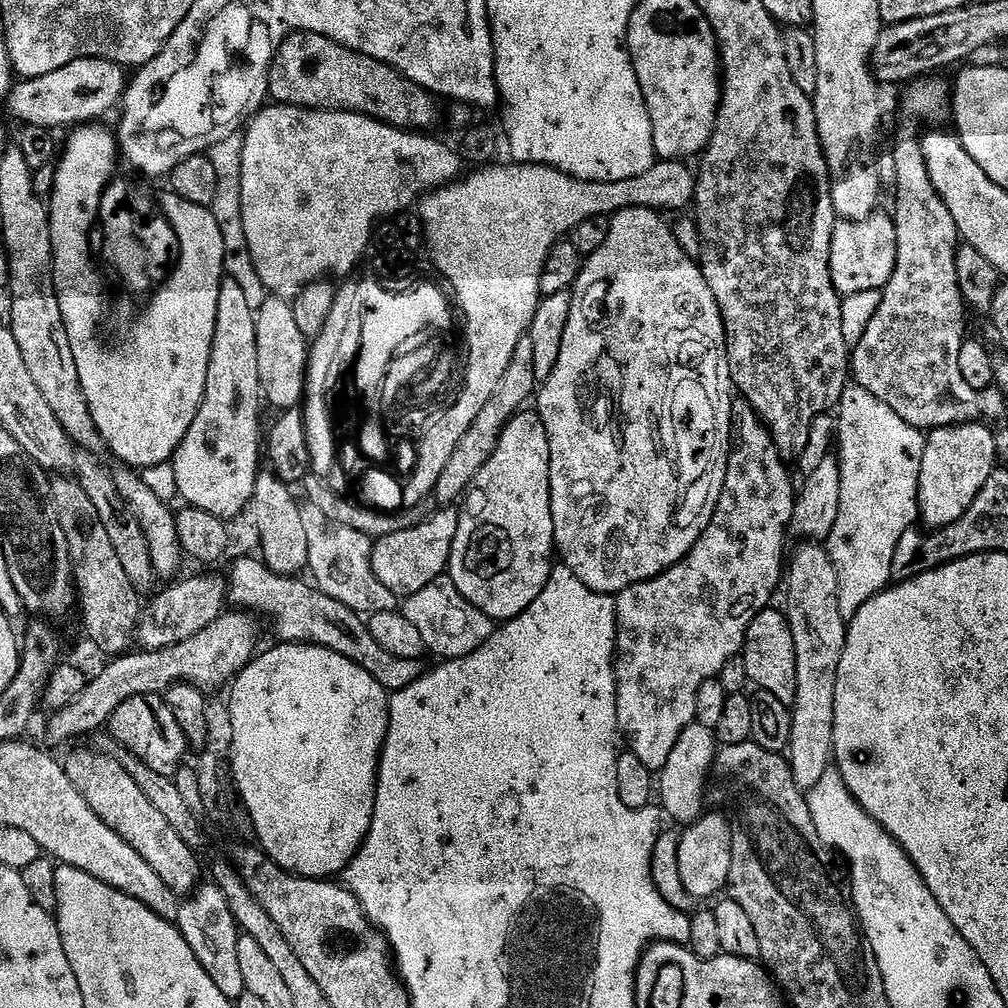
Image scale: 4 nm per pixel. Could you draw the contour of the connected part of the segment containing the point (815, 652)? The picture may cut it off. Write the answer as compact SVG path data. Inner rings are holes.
M804 542L796 553L791 553L792 565L786 568L786 588L788 584L788 610L786 617L793 632L794 650L797 652L796 700L790 709L792 718L792 739L786 749L786 757L792 767L793 782L800 790L809 790L824 772L829 769L833 759L832 727L834 726L834 686L838 674L838 662L842 658L846 621L840 616L840 591L836 581L836 571L827 551L819 543Z

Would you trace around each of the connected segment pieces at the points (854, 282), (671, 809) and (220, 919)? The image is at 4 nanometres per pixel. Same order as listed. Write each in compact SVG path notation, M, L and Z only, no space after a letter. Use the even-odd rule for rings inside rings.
M872 214L855 222L837 223L836 230L832 234L829 278L834 292L841 297L858 295L866 291L881 291L895 272L895 222L891 215L876 215Z
M693 722L691 726L684 728L674 750L670 752L666 766L661 768L658 774L656 792L661 811L682 826L695 823L703 813L702 804L706 802L707 781L717 749L718 741L713 730Z
M215 882L201 883L179 905L176 925L184 941L191 948L195 960L202 965L204 972L214 982L221 995L227 998L239 998L245 995L242 974L238 966L238 942L242 932L227 898Z

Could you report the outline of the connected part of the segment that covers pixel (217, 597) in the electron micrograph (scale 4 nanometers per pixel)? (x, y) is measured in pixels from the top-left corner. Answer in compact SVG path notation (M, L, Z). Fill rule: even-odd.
M192 576L178 584L169 585L152 606L143 613L137 625L137 641L145 651L168 649L194 637L220 617L226 604L226 584L214 576ZM224 606L224 607L223 607Z

